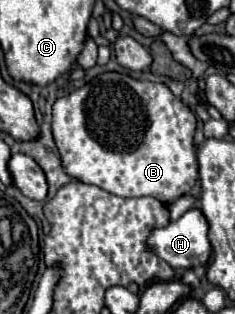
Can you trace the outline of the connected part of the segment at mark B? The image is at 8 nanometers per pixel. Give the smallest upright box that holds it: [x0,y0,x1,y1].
[53,73,197,205]

